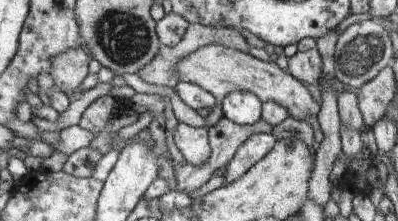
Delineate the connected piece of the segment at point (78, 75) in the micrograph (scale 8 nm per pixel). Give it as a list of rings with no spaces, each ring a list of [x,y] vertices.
[[[80,48],[70,49],[61,55],[56,55],[53,58],[53,67],[50,72],[55,80],[55,86],[69,95],[71,99],[79,97],[76,93],[72,93],[72,90],[76,90],[80,82],[86,78],[90,61],[90,56]]]

